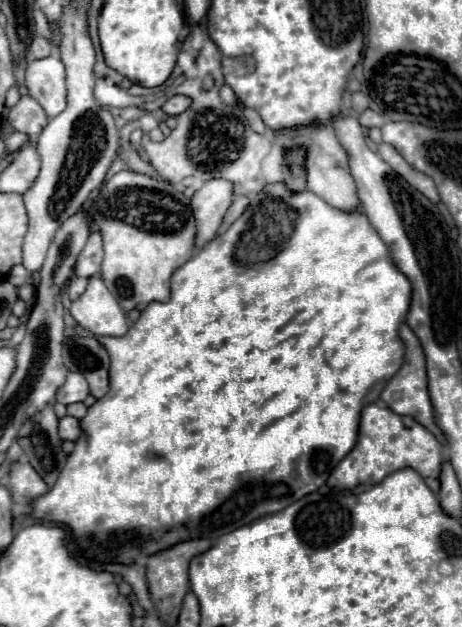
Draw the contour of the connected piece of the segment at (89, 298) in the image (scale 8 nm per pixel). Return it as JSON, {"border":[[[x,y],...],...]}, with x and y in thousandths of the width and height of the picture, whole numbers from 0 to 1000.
{"border":[[[199,440],[186,466],[156,482],[156,507],[208,539],[216,536],[268,536],[277,530],[277,510],[251,475],[225,456],[216,440]]]}

